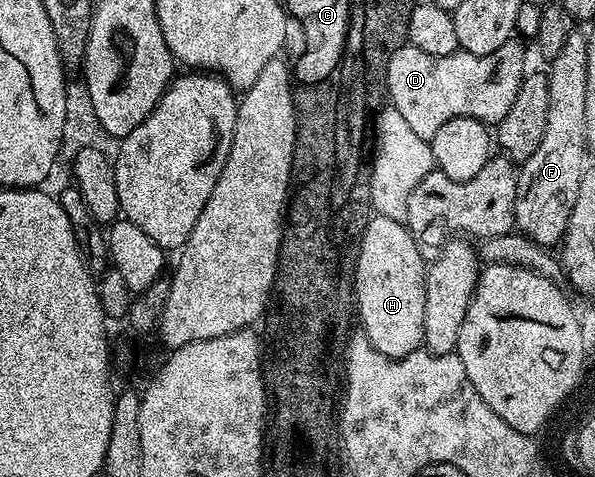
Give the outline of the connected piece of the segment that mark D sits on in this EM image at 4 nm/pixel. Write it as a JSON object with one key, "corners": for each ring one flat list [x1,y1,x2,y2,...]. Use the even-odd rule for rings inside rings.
{"corners":[[517,37,509,38,488,56,469,54,461,48,448,56,428,56,428,52,420,52,415,46,402,47,401,54,393,55,390,85,412,132,429,140,450,118,475,118,487,124,504,120,528,70,526,50,521,44]]}

